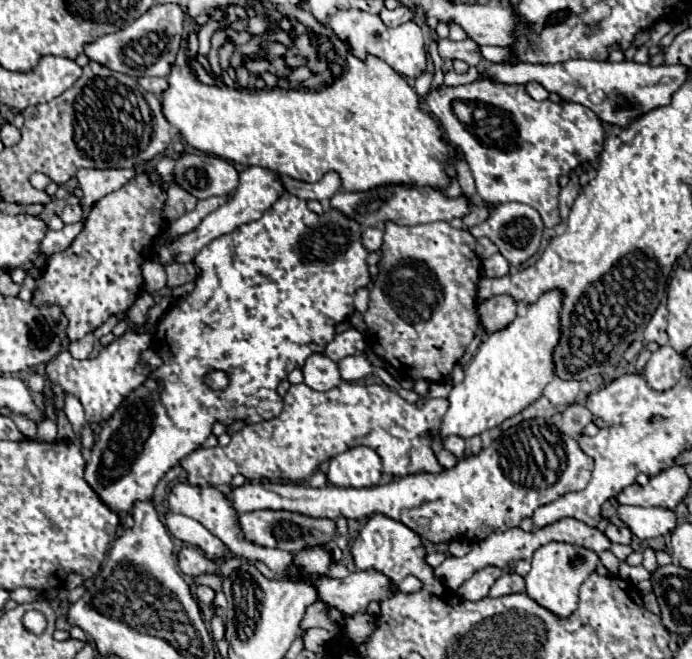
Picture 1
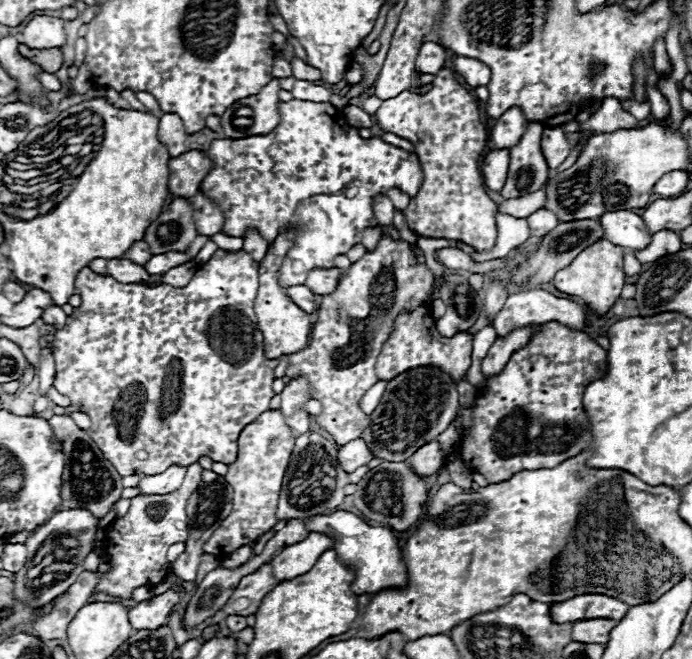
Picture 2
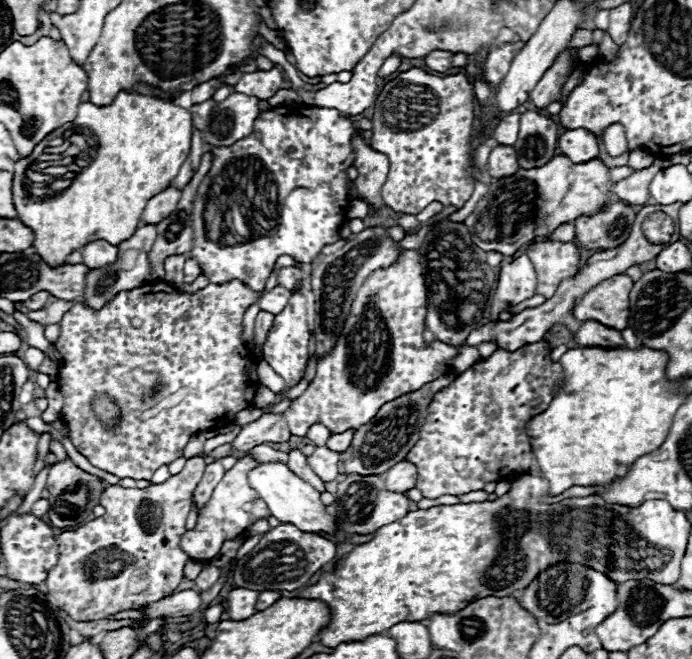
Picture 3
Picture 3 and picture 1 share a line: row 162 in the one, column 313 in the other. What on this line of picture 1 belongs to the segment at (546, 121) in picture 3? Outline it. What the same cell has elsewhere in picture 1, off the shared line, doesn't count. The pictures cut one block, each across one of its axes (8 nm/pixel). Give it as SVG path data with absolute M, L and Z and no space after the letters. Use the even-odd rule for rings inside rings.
M254 510L254 512L238 514L238 528L242 532L242 538L256 546L278 548L288 552L298 552L302 548L320 546L320 544L328 546L334 542L336 536L336 526L332 520L316 520L310 516L284 512L284 510Z

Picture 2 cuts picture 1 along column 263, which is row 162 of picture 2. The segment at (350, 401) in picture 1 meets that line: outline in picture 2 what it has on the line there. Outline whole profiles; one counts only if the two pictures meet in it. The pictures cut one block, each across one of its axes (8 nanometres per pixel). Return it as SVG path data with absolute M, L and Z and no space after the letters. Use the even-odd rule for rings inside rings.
M442 68L434 76L432 90L426 94L412 94L412 92L404 90L396 98L384 100L380 110L374 114L374 120L378 122L378 126L384 132L390 132L390 134L410 140L414 144L414 150L416 150L420 162L422 162L424 184L422 184L420 192L410 200L408 208L404 210L408 228L414 234L424 236L424 238L460 240L460 242L472 246L476 252L490 252L496 244L496 238L498 238L498 226L494 220L494 212L498 206L486 194L486 188L482 184L480 170L478 170L478 160L482 156L484 146L487 145L488 136L486 136L484 124L480 122L478 104L474 102L472 94L462 84L458 84L452 70Z

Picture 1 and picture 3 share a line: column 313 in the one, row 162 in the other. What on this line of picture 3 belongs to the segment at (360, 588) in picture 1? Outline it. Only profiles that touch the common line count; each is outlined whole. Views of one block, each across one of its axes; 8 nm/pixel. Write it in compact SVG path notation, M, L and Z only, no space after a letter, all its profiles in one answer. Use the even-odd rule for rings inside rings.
M584 128L566 130L558 138L558 152L568 156L574 164L588 162L592 158L598 158L598 138Z

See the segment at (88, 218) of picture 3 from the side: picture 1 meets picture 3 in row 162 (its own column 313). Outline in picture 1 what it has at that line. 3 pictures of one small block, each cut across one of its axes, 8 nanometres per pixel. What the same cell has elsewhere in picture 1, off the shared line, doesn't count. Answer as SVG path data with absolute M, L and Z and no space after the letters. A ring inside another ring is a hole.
M289 7L291 15L304 24L316 36L330 36L336 54L344 60L344 72L334 78L332 84L316 91L306 88L284 89L264 88L264 90L244 90L228 86L206 86L190 72L184 48L180 48L176 62L168 74L168 88L162 96L162 112L166 120L182 134L182 138L196 150L216 154L224 160L242 164L242 166L262 166L272 168L278 174L316 182L328 170L336 170L342 178L342 186L348 192L364 192L380 184L412 184L412 186L434 186L446 188L448 176L444 172L446 158L456 158L456 150L442 140L444 132L438 120L418 108L418 94L414 88L394 72L384 60L376 56L366 56L364 60L350 54L346 42L338 40L336 34L322 26L310 11Z

